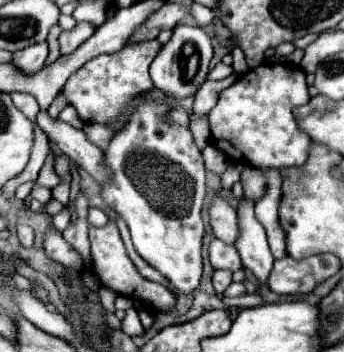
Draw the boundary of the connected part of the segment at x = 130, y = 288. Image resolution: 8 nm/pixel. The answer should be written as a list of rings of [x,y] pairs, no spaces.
[[[109,222],[107,226],[103,228],[89,228],[89,242],[91,242],[91,256],[93,256],[93,270],[95,270],[95,276],[97,280],[111,288],[113,292],[117,294],[123,294],[127,298],[133,298],[133,300],[141,300],[141,302],[147,302],[153,306],[153,310],[157,312],[167,312],[175,306],[177,298],[175,294],[171,294],[165,286],[161,284],[155,284],[147,278],[143,278],[137,270],[135,270],[135,264],[131,262],[131,258],[127,256],[127,250],[125,250],[125,244],[121,240],[121,234],[115,226],[115,222]]]

